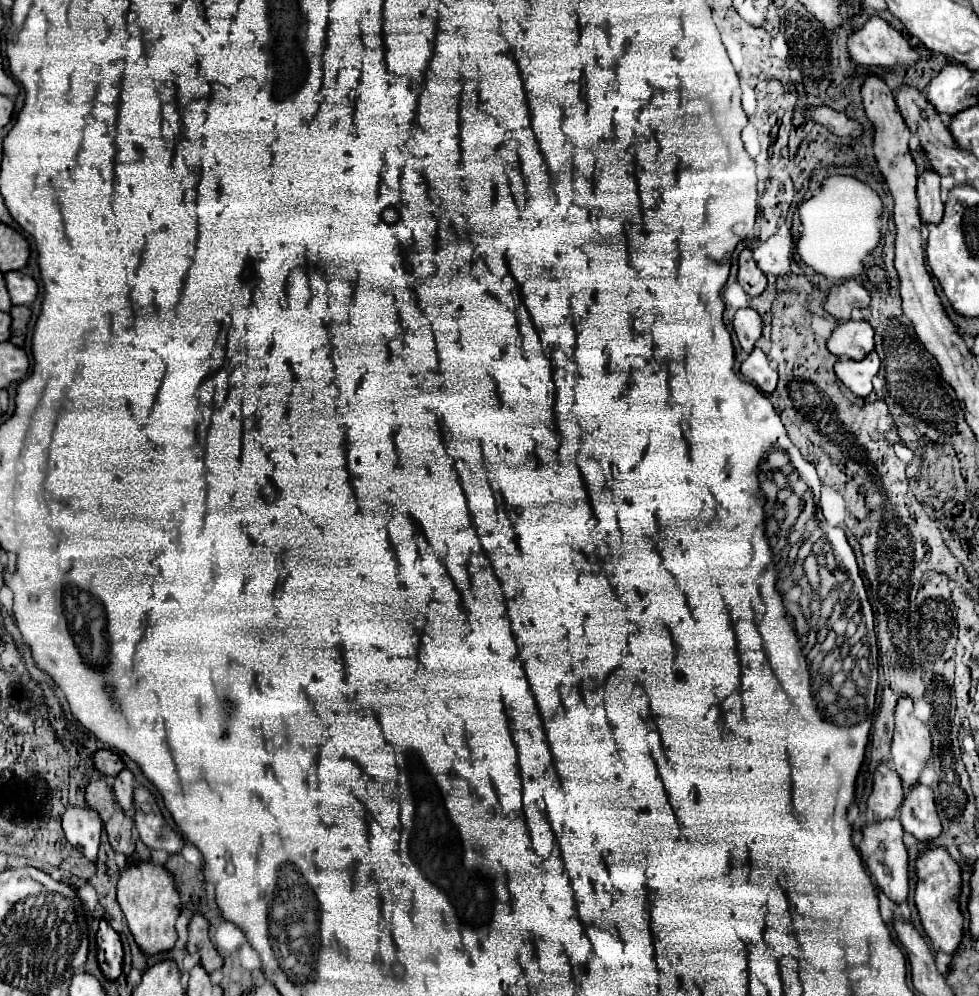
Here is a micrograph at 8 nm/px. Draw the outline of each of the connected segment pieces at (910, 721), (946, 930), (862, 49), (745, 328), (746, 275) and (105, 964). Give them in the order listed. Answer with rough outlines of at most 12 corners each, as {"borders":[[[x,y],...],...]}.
{"borders":[[[908,696],[894,710],[892,762],[904,788],[932,760],[930,730]],[[946,848],[916,858],[916,908],[932,946],[962,940],[960,866]],[[878,16],[848,38],[862,66],[918,60],[904,36]],[[752,308],[736,310],[732,326],[742,350],[750,352],[762,334]],[[742,250],[738,262],[740,286],[748,296],[760,296],[766,276],[752,252]],[[108,920],[96,934],[98,964],[108,980],[122,974],[124,948]]]}

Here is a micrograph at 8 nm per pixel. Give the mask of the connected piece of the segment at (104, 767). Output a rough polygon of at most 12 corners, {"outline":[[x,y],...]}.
{"outline":[[98,750],[96,768],[106,776],[116,776],[124,760],[112,750]]}

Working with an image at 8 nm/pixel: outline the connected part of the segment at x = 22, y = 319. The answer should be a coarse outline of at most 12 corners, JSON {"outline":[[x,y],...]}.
{"outline":[[14,306],[12,342],[22,346],[28,332],[30,308]]}

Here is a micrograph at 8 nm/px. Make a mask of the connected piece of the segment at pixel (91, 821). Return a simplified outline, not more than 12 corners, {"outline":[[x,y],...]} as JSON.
{"outline":[[68,806],[62,828],[70,844],[96,860],[102,832],[98,812]]}

